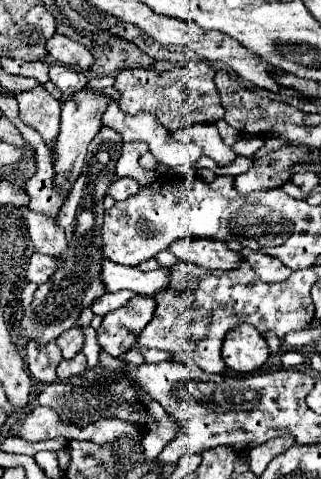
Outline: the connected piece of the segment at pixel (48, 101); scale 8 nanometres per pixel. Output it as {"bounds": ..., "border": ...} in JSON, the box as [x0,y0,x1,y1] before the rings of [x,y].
{"bounds":[16,87,60,147],"border":[[[44,87],[32,89],[30,93],[18,93],[16,99],[20,105],[20,119],[34,127],[50,147],[58,137],[60,101],[56,101]]]}

